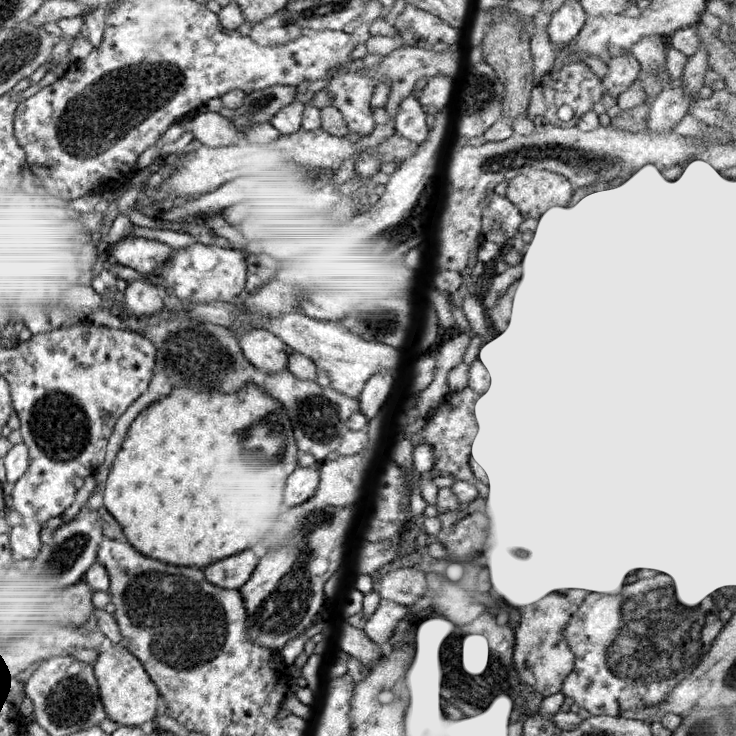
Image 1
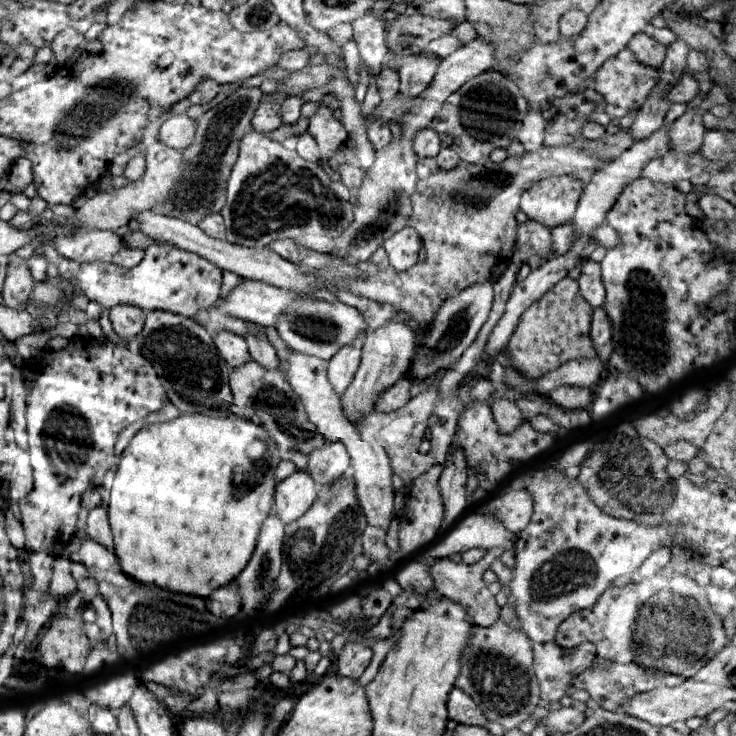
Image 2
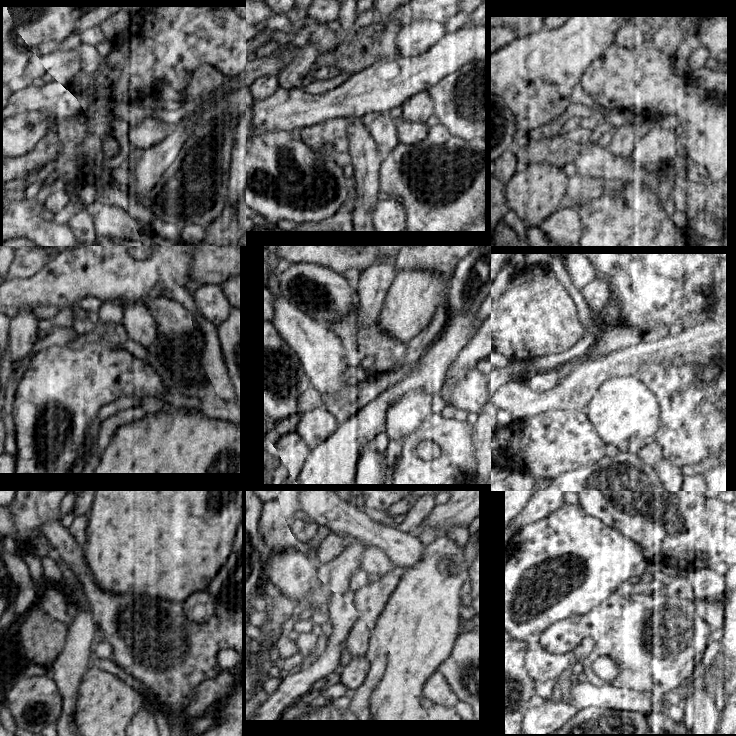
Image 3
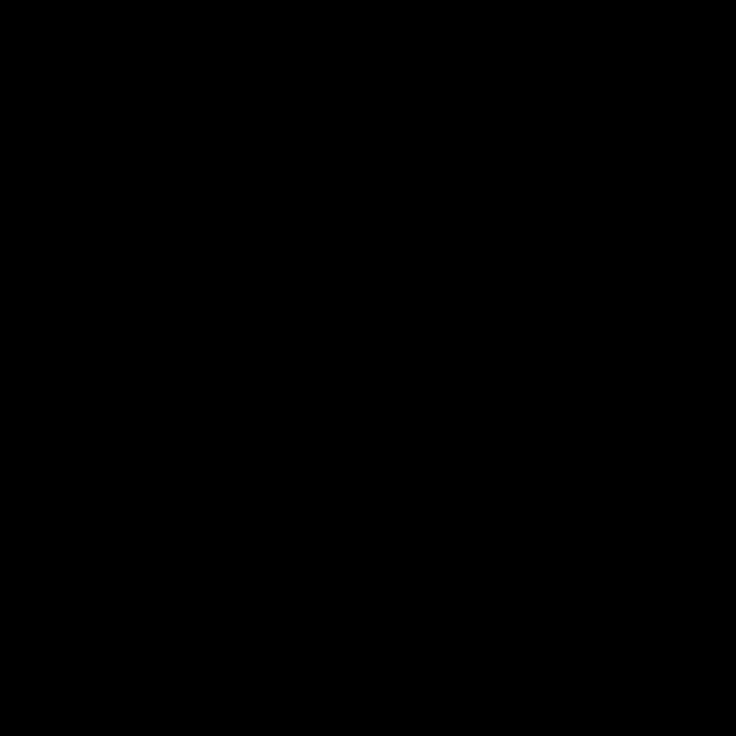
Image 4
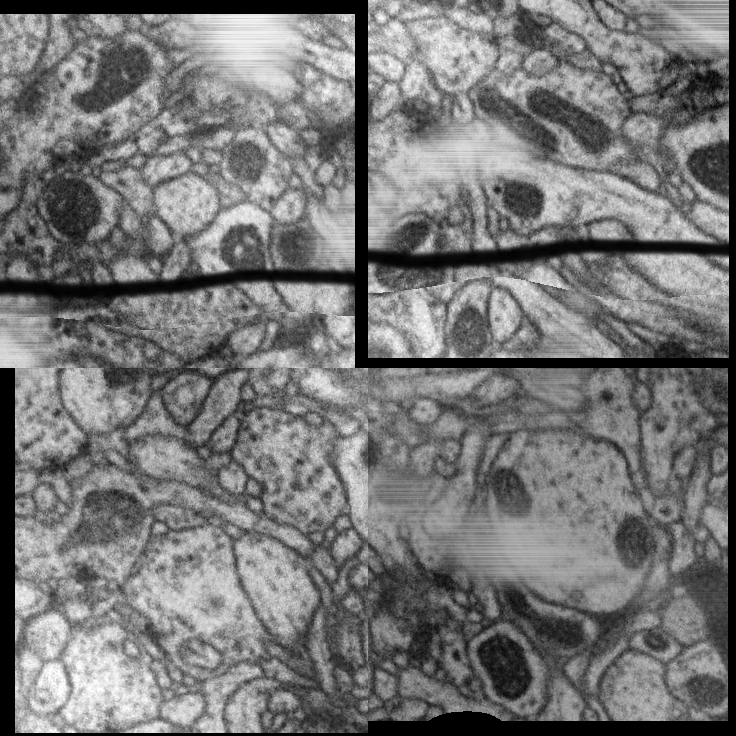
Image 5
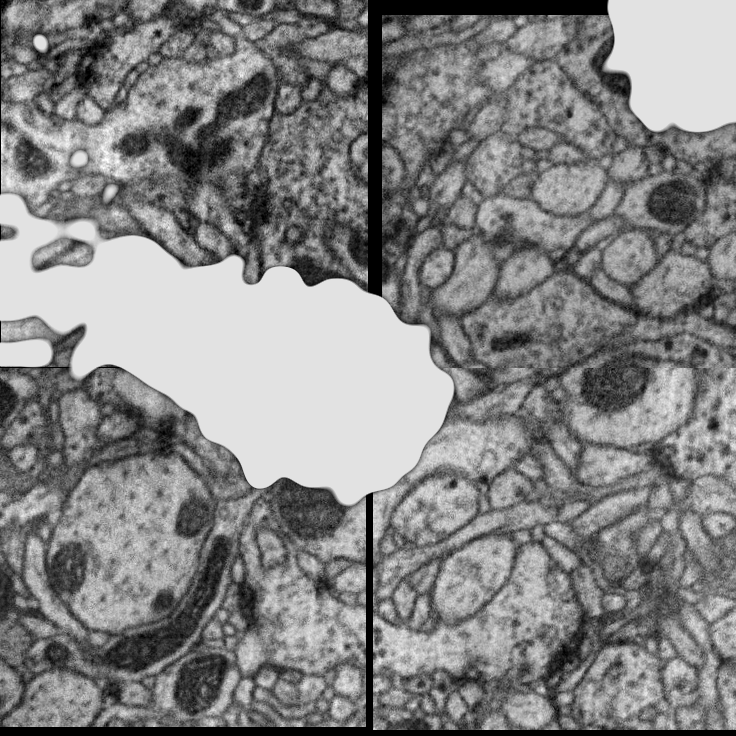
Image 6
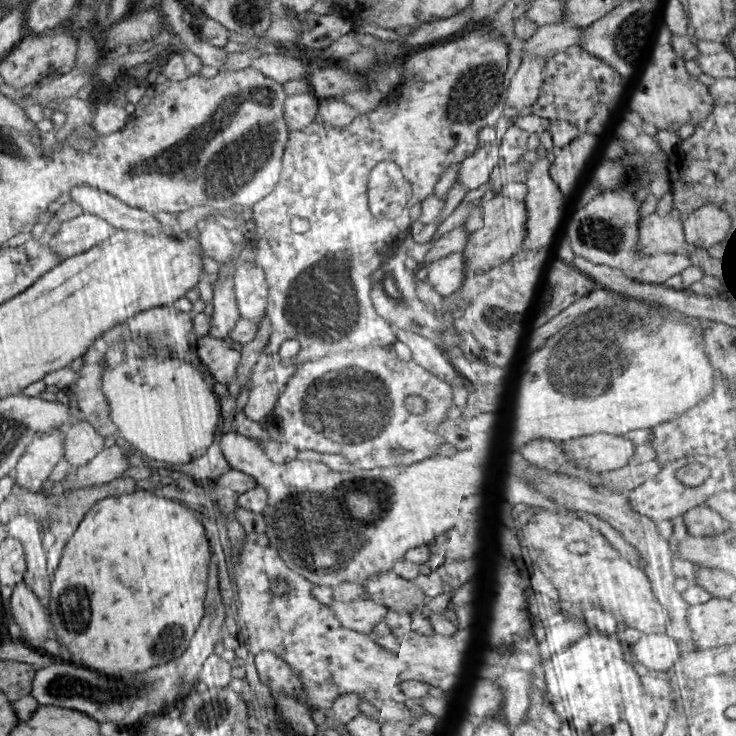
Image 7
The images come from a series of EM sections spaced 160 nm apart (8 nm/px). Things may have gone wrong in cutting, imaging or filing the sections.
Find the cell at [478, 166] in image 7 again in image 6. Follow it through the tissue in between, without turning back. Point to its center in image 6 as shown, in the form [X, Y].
[447, 187]

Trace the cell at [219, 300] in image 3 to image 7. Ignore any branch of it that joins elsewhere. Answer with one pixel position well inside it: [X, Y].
[222, 360]

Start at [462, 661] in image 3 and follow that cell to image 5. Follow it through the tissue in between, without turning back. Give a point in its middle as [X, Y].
[242, 713]

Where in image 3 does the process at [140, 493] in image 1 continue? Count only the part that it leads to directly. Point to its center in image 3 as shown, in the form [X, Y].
[164, 520]

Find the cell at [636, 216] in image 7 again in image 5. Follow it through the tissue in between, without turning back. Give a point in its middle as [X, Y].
[131, 275]

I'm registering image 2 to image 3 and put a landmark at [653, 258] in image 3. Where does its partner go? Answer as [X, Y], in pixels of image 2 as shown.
[666, 272]

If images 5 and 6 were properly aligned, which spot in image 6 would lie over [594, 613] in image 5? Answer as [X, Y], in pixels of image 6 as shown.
[114, 623]

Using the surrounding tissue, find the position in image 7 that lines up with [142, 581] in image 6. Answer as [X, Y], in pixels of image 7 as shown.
[154, 609]

